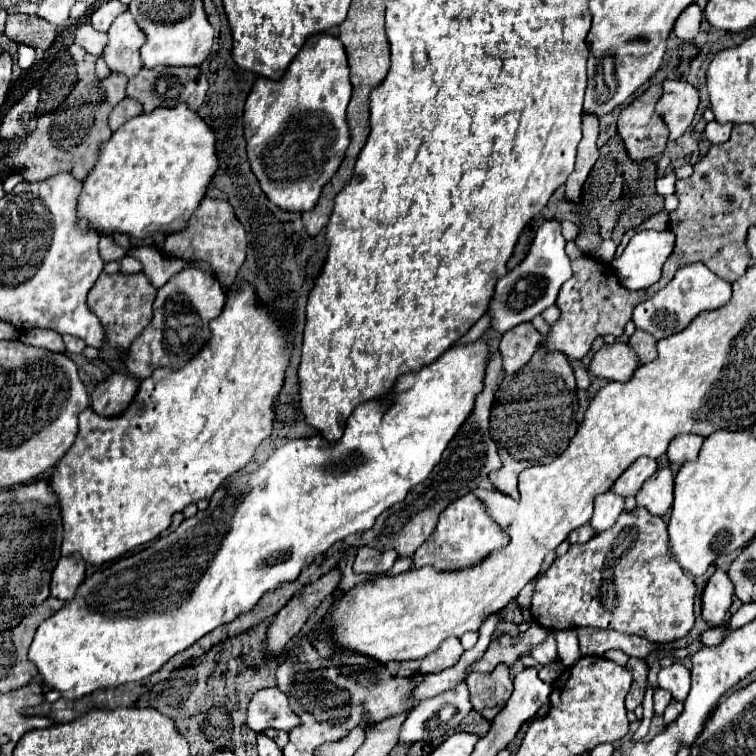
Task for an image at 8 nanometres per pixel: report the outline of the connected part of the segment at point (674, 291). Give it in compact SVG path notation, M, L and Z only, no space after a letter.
M703 262L685 264L675 272L673 280L663 290L659 290L657 294L653 294L653 298L641 302L635 308L633 322L637 328L641 328L641 330L653 334L657 340L661 340L661 338L667 338L671 334L685 330L697 314L725 306L729 302L729 298L731 298L731 284L727 280L719 278Z

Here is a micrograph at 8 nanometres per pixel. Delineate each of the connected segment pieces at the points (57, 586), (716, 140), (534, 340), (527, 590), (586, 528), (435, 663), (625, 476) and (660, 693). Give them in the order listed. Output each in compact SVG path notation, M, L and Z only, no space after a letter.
M79 554L63 556L51 578L51 596L69 600L77 592L77 586L85 580L85 560Z
M709 122L705 128L705 136L711 144L723 144L729 140L731 136L731 124L717 124L717 122Z
M531 322L515 326L513 330L507 330L499 346L499 352L503 356L503 370L507 374L513 374L519 368L523 368L535 354L541 340L543 336L535 330Z
M539 575L533 579L529 584L524 586L519 595L516 598L516 601L521 609L529 609L531 606L532 595L534 592L535 582L537 582Z
M583 524L583 526L575 528L575 530L569 534L567 540L569 540L571 544L585 544L591 536L593 536L593 528L591 528L589 524Z
M449 638L445 640L433 654L427 654L425 660L421 660L421 672L425 674L437 674L443 672L449 666L455 666L455 662L463 654L463 646L459 638Z
M637 458L637 462L633 462L633 466L629 466L613 484L613 492L621 494L621 496L635 496L637 490L641 490L643 482L657 470L657 460L651 458Z
M657 688L655 694L653 694L653 698L655 698L655 712L663 714L665 708L667 708L667 704L671 702L671 692L663 690L663 688Z

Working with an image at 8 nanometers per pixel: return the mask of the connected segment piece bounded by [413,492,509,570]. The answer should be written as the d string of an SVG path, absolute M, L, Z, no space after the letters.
M469 492L455 502L451 502L439 516L439 524L433 530L433 536L413 554L415 568L421 566L435 566L437 570L459 570L473 566L481 562L487 554L491 554L495 548L501 548L507 544L509 538L505 538L503 530L487 516L481 500Z

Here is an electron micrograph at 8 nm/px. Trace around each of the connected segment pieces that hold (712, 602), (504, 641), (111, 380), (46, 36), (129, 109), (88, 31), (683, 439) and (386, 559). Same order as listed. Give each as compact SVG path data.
M715 570L701 596L701 610L705 622L715 626L721 624L727 618L731 598L733 598L733 582L729 580L725 570Z
M533 622L525 634L519 634L519 636L503 634L499 638L493 638L489 648L481 656L481 660L475 662L473 666L469 666L469 674L471 672L491 672L499 664L505 664L511 668L519 658L529 656L533 646L545 642L547 634L549 634L549 630L545 630L541 624Z
M111 374L105 382L97 384L93 392L93 410L99 416L117 416L125 406L129 406L133 394L137 394L137 384L139 380L129 374Z
M11 14L7 18L5 36L17 44L47 50L59 36L59 28L45 22L43 18L37 18L35 14Z
M125 98L121 104L115 106L115 110L109 116L109 128L115 132L121 124L125 124L127 120L139 116L143 112L143 106L139 102L135 102L133 98Z
M83 24L75 30L75 42L81 44L89 54L101 56L107 42L107 32L97 32L91 24Z
M681 434L681 436L673 438L673 442L669 444L669 450L667 450L671 464L693 462L699 456L703 442L705 442L705 438L701 438L699 434Z
M363 546L363 548L357 550L357 558L355 558L353 570L357 574L373 574L373 576L379 576L379 574L389 572L395 560L397 560L397 552L395 550L381 552L381 550Z

